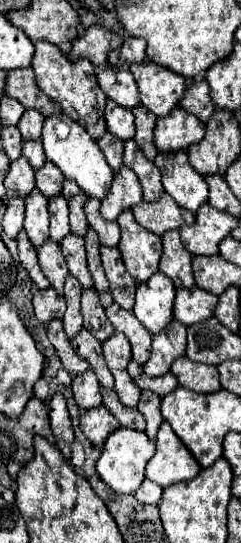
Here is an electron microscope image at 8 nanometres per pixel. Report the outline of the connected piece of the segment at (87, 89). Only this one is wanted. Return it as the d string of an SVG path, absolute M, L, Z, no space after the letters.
M41 40L41 42L35 42L35 58L33 58L31 66L35 70L35 80L41 88L41 92L45 96L49 96L51 100L59 102L59 106L63 108L63 112L69 118L73 118L77 124L81 124L95 140L99 140L107 132L105 116L103 116L107 96L99 88L95 68L91 62L87 62L85 58L71 62L61 50L57 50L57 46Z

